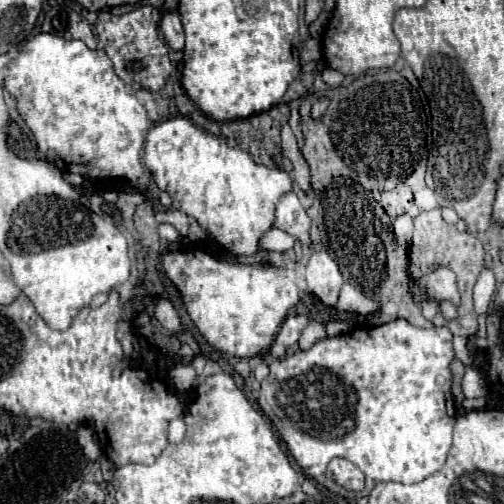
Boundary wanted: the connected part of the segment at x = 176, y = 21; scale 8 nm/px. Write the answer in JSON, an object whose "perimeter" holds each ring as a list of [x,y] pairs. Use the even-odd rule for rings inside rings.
{"perimeter":[[[176,12],[164,14],[160,28],[162,28],[162,34],[164,34],[166,42],[174,50],[184,50],[184,30],[182,30],[182,24],[180,24],[180,16]]]}

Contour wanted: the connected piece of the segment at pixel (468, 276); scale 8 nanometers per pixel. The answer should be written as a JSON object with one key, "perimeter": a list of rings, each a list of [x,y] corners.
{"perimeter":[[[430,210],[430,212],[422,212],[414,220],[414,236],[412,236],[412,244],[410,244],[410,260],[414,264],[418,264],[422,270],[426,270],[426,266],[430,266],[430,264],[444,264],[444,266],[450,266],[456,272],[458,290],[460,290],[462,302],[458,306],[458,318],[448,322],[448,328],[452,330],[452,334],[460,334],[464,338],[476,334],[476,330],[478,330],[476,312],[470,306],[472,306],[472,288],[476,284],[476,278],[484,270],[484,248],[482,248],[482,242],[476,236],[472,236],[468,232],[458,232],[456,226],[444,222],[444,218],[440,216],[440,210]]]}

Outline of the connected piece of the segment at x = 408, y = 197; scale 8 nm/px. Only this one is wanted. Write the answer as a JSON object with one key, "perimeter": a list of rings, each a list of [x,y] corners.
{"perimeter":[[[400,182],[394,190],[382,192],[380,204],[384,206],[386,214],[392,216],[392,218],[404,214],[404,212],[412,206],[412,192],[410,192],[410,186],[404,184],[404,182]]]}

